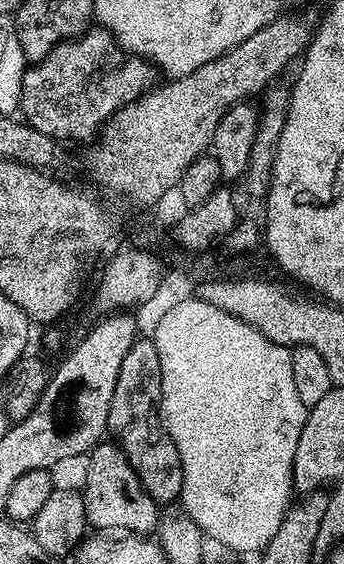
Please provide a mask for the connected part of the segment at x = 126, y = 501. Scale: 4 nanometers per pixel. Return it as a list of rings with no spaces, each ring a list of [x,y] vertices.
[[[108,439],[101,440],[87,454],[86,460],[88,470],[84,473],[82,492],[89,526],[93,530],[125,529],[145,535],[155,534],[162,516],[161,506],[150,499],[119,445]]]

